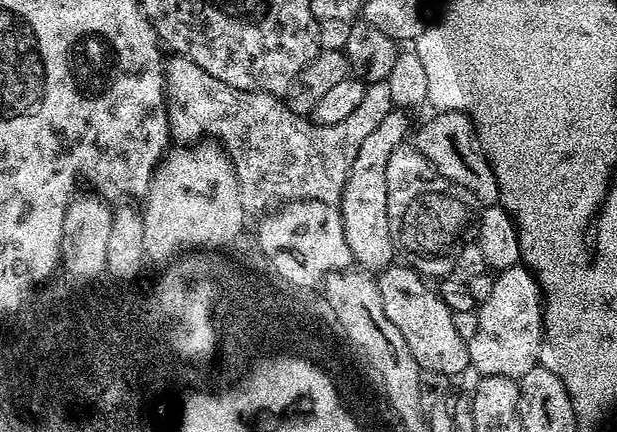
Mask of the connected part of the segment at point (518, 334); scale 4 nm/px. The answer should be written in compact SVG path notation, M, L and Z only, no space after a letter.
M522 263L510 265L496 277L499 278L492 283L491 294L484 301L482 298L478 302L477 312L474 314L475 330L467 337L470 368L476 369L476 374L484 377L501 375L518 379L521 375L525 375L525 371L529 371L537 364L539 348L543 346L543 295L539 291L535 274Z

